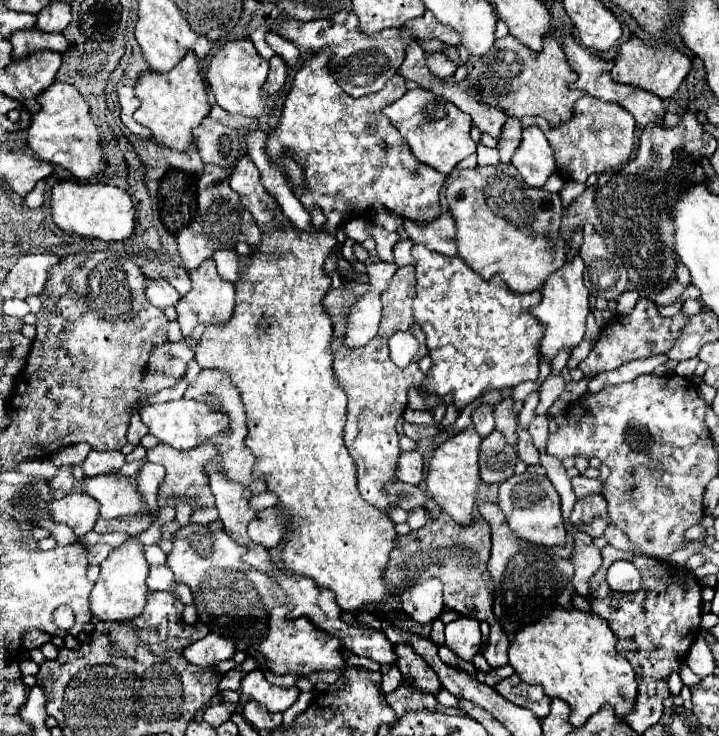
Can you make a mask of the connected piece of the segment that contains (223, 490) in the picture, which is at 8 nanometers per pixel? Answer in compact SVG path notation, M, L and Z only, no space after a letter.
M209 462L209 466L205 466L205 474L209 478L209 486L215 496L215 506L219 510L225 532L239 544L247 544L247 524L257 514L257 510L253 510L249 504L251 498L245 496L247 488L239 482L231 482L231 478L225 478L217 462Z

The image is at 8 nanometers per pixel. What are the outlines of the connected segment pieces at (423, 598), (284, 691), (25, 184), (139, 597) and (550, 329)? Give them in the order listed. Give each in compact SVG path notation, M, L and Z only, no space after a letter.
M439 578L425 580L417 586L411 586L401 596L403 610L419 624L433 622L445 608L443 604L443 586Z
M253 670L241 680L241 706L245 702L257 702L265 706L269 712L285 712L299 696L299 690L273 686L265 680L263 670Z
M9 152L3 156L3 160L3 178L19 196L27 196L39 180L47 178L53 172L51 164L35 156L25 156L21 152Z
M129 538L123 546L115 548L109 558L101 564L101 574L99 580L95 582L91 596L89 596L89 606L91 614L97 616L99 620L109 620L109 622L125 622L131 618L137 618L141 610L145 608L145 598L147 598L147 560L143 556L143 544L137 538Z
M579 254L571 262L565 262L565 266L553 272L543 284L541 304L531 308L531 314L545 326L543 338L539 342L539 356L549 364L561 350L573 350L585 336L585 318L589 314L589 292L583 284L583 268L585 266Z

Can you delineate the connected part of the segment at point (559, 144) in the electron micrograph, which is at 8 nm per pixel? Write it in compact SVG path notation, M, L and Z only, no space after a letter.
M583 96L575 102L573 118L557 128L553 128L545 118L539 116L525 116L521 118L523 128L539 126L549 140L555 160L557 160L557 174L563 180L573 182L585 182L591 174L599 174L607 168L615 168L619 164L629 162L633 152L633 132L635 132L635 120L633 116L623 110L617 104L601 102L591 96Z

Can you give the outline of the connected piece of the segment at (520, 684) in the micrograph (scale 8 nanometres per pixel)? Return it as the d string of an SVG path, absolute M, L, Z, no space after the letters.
M509 676L505 680L501 680L495 690L499 694L503 694L503 698L507 698L509 702L517 704L517 706L525 706L529 708L537 718L543 718L549 714L549 706L551 700L545 696L541 686L531 686L525 684L523 680L519 680L519 676Z

